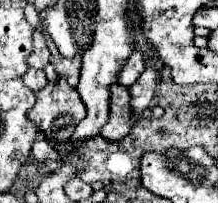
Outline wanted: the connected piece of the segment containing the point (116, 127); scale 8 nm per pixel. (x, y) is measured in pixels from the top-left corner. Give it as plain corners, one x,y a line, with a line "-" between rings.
111,86
111,116
109,122
101,128
101,136
107,140
121,140
133,130
139,122
139,116
131,110
131,94
127,86

